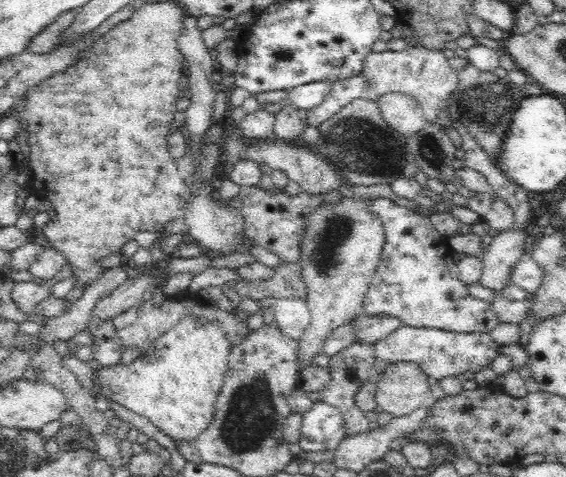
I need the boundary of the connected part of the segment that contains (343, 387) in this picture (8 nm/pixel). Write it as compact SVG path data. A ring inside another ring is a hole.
M358 341L330 356L328 364L330 381L322 389L321 398L322 401L341 410L342 415L344 415L345 433L347 437L367 433L370 430L370 422L366 419L365 413L354 403L354 395L356 395L356 391L360 389L360 386L374 375L374 361L375 351L373 345Z

